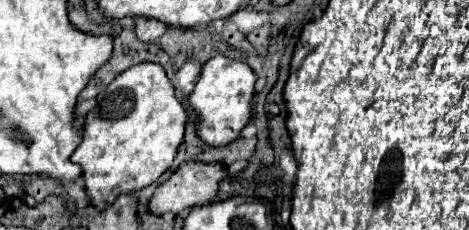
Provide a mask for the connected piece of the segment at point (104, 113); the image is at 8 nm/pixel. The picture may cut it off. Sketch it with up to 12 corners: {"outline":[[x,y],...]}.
{"outline":[[163,65],[97,97],[73,163],[105,209],[171,167],[187,109]]}

